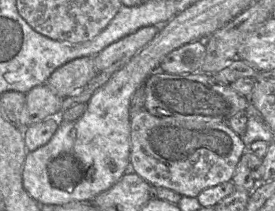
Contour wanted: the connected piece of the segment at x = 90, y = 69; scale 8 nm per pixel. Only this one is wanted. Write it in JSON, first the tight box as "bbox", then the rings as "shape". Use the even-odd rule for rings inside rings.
{"bbox":[44,57,97,98],"shape":[[[81,57],[56,69],[44,84],[64,98],[81,90],[97,73],[94,57]]]}

